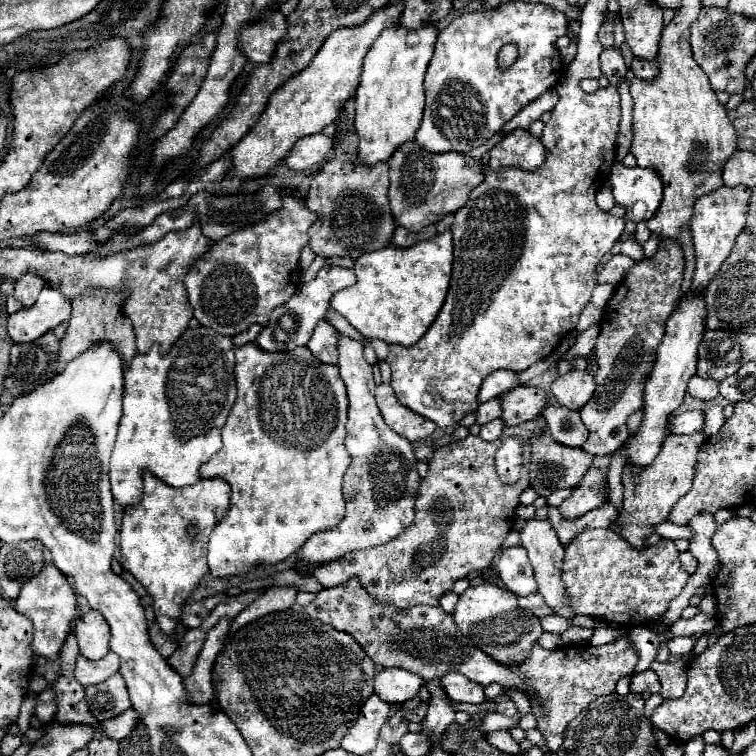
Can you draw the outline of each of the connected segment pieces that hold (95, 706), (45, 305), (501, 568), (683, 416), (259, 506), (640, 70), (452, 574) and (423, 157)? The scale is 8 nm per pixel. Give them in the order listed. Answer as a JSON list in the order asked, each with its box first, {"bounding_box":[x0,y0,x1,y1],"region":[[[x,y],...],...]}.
[{"bounding_box":[85,674,131,722],"region":[[[115,674],[113,678],[101,684],[85,686],[85,700],[99,722],[115,718],[131,706],[125,680],[121,680],[121,674]]]},{"bounding_box":[7,288,71,342],"region":[[[43,288],[35,306],[19,310],[7,318],[7,332],[13,342],[35,342],[49,330],[67,322],[71,302],[55,288]]]},{"bounding_box":[497,546,537,596],"region":[[[511,546],[503,550],[497,562],[497,574],[503,580],[505,588],[517,596],[529,596],[537,592],[533,568],[529,564],[529,558],[525,556],[525,548],[521,546]]]},{"bounding_box":[669,410,705,434],"region":[[[691,410],[681,412],[675,416],[675,422],[669,422],[669,432],[675,434],[693,434],[703,430],[705,426],[705,412],[703,410]]]},{"bounding_box":[199,342,351,578],"region":[[[255,342],[245,344],[241,348],[235,348],[235,380],[237,380],[237,402],[229,412],[227,424],[223,426],[223,448],[199,468],[201,478],[223,478],[231,486],[231,510],[229,514],[215,526],[211,538],[209,538],[209,570],[213,578],[231,578],[231,576],[241,576],[247,574],[255,566],[273,566],[283,560],[287,560],[291,554],[295,554],[309,536],[313,536],[319,530],[329,530],[335,528],[343,516],[345,516],[345,500],[341,492],[343,484],[343,474],[347,466],[351,464],[351,458],[345,450],[345,422],[347,422],[347,392],[345,384],[339,376],[337,366],[327,366],[321,364],[307,348],[297,348],[293,352],[285,354],[269,354],[257,348]]]},{"bounding_box":[633,60,657,82],"region":[[[633,60],[633,74],[635,74],[635,78],[649,82],[649,80],[653,80],[657,76],[657,62],[655,60],[651,60],[651,62]]]},{"bounding_box":[313,416,547,608],"region":[[[545,416],[531,422],[505,426],[501,438],[485,442],[479,436],[467,436],[455,444],[441,446],[429,462],[429,474],[421,480],[415,502],[413,524],[383,546],[349,552],[343,558],[325,566],[313,568],[315,576],[325,588],[339,586],[343,580],[359,578],[361,586],[379,602],[389,602],[397,608],[411,608],[417,604],[437,606],[445,592],[451,592],[453,582],[465,578],[471,570],[483,570],[501,550],[505,536],[513,526],[519,496],[529,488],[529,466],[523,464],[519,482],[507,486],[495,472],[495,450],[501,440],[517,436],[523,440],[523,460],[531,456],[527,442],[547,430]]]},{"bounding_box":[389,142,485,230],"region":[[[407,142],[393,154],[393,158],[389,160],[389,172],[391,172],[389,174],[391,176],[389,204],[391,204],[395,224],[403,226],[403,228],[409,228],[409,230],[415,230],[415,226],[435,224],[435,222],[443,220],[447,214],[455,214],[469,200],[469,192],[473,188],[477,188],[477,184],[481,184],[481,180],[485,178],[483,164],[479,164],[471,156],[455,154],[455,152],[431,154],[431,152],[421,150],[417,142]]]}]

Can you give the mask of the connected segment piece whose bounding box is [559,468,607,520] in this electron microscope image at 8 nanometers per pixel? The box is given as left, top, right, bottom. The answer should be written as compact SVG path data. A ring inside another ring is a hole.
M589 468L585 472L581 484L559 506L561 516L565 516L567 520L571 520L575 516L583 516L585 512L589 512L589 510L599 508L601 504L605 504L607 498L603 494L603 486L607 486L605 474L599 468Z

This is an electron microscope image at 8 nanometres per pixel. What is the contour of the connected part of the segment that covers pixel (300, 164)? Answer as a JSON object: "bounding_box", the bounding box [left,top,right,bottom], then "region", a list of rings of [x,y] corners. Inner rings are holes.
{"bounding_box":[285,134,333,170],"region":[[[311,134],[301,138],[285,156],[291,170],[307,170],[321,164],[333,150],[333,138],[325,134]]]}

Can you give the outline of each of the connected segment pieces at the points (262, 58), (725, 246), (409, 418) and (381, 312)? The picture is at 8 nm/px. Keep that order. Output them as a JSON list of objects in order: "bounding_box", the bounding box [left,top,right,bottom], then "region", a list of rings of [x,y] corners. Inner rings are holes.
[{"bounding_box":[239,10,285,64],"region":[[[273,10],[261,22],[249,24],[239,32],[239,48],[251,62],[267,64],[273,58],[275,48],[285,32],[285,16],[279,10]]]},{"bounding_box":[691,186,751,294],"region":[[[723,186],[697,200],[697,204],[693,208],[693,220],[691,220],[693,222],[691,234],[693,234],[695,260],[697,260],[693,284],[691,284],[693,294],[699,294],[701,290],[705,290],[709,286],[709,282],[713,280],[713,276],[717,274],[717,270],[729,256],[729,252],[735,244],[735,238],[743,232],[747,212],[749,212],[749,198],[751,198],[751,190],[747,186],[735,186],[735,188]]]},{"bounding_box":[375,384,437,442],"region":[[[379,384],[375,390],[375,398],[387,426],[411,442],[431,436],[433,430],[437,428],[431,420],[411,412],[409,408],[403,408],[397,402],[397,396],[389,384]]]},{"bounding_box":[331,230,453,346],"region":[[[445,230],[437,234],[433,240],[419,242],[413,248],[381,248],[377,252],[365,252],[355,260],[355,276],[357,282],[345,290],[333,294],[331,306],[347,318],[347,322],[363,336],[363,338],[377,338],[387,344],[401,344],[413,346],[433,324],[437,318],[451,280],[451,264],[453,264],[453,240],[451,232]]]}]

